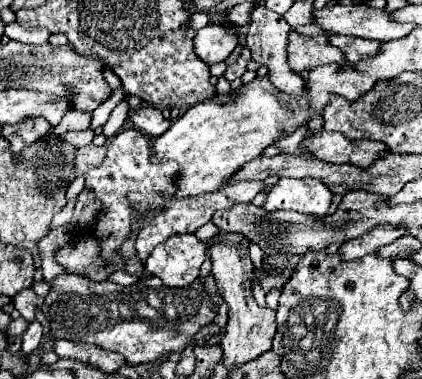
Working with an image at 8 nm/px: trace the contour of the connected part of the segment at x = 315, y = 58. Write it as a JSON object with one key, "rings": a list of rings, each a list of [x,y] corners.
{"rings":[[[291,32],[289,36],[287,60],[289,66],[303,76],[307,76],[307,70],[315,66],[323,66],[331,62],[339,62],[339,64],[347,62],[343,60],[343,52],[335,52],[335,48],[327,44],[325,36],[303,36],[297,32]]]}

